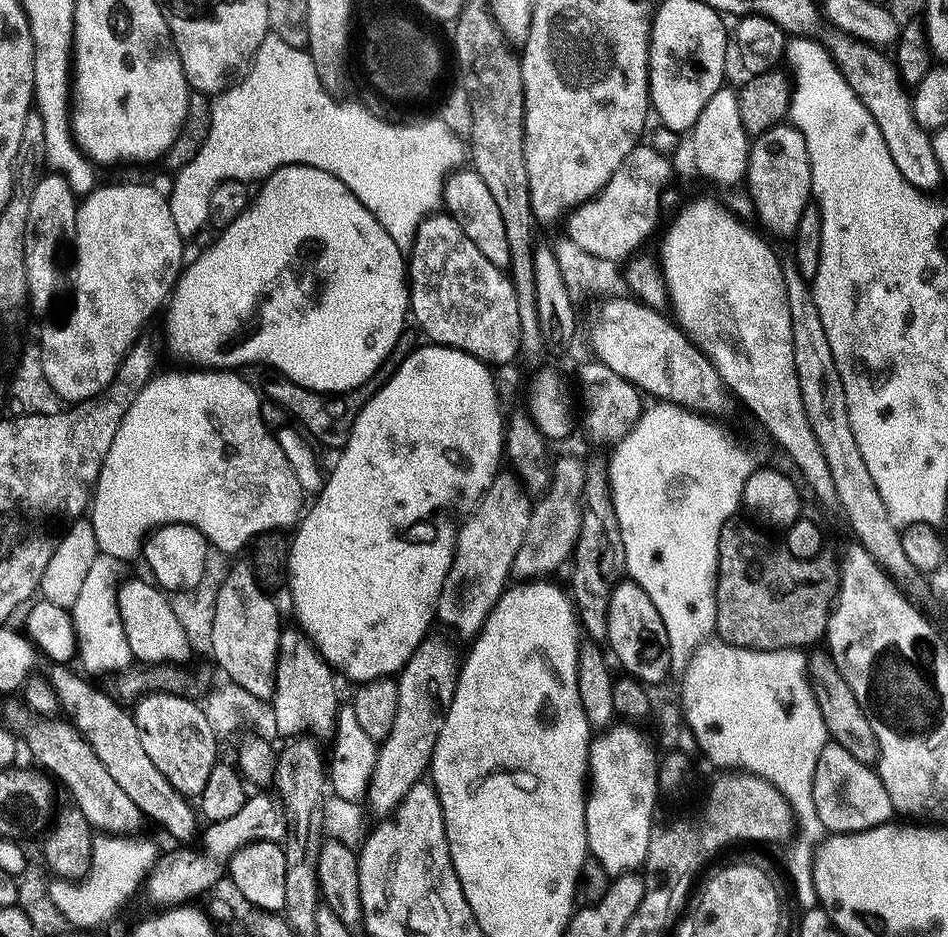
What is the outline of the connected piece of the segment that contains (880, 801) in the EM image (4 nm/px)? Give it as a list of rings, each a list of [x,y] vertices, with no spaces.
[[[829,743],[815,771],[814,802],[825,831],[833,835],[852,835],[891,823],[896,811],[879,773],[858,762],[837,744]]]

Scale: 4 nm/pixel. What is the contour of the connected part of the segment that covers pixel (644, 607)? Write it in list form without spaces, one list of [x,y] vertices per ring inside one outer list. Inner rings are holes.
[[[620,582],[612,590],[612,597],[607,601],[608,607],[608,644],[612,647],[611,655],[620,659],[623,671],[640,681],[645,686],[660,684],[667,676],[673,675],[672,655],[670,654],[670,638],[666,634],[666,622],[662,622],[662,614],[654,607],[654,602],[636,584],[631,582]]]

